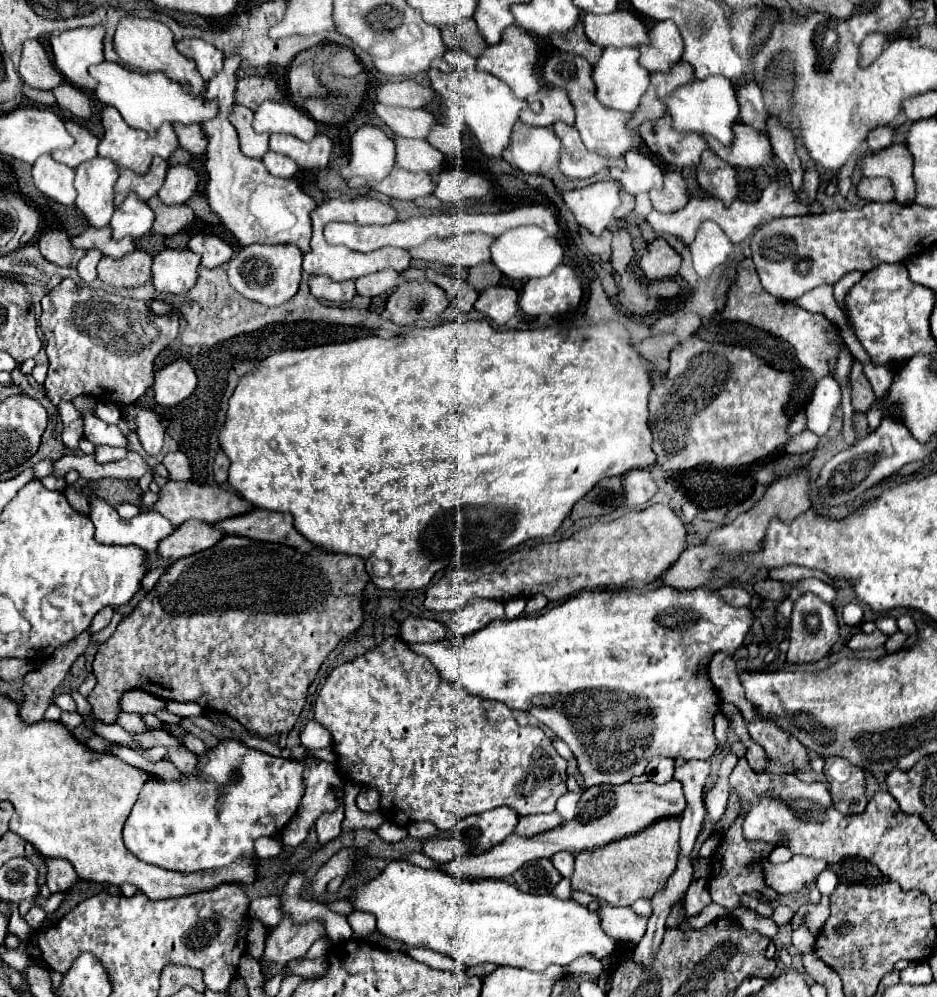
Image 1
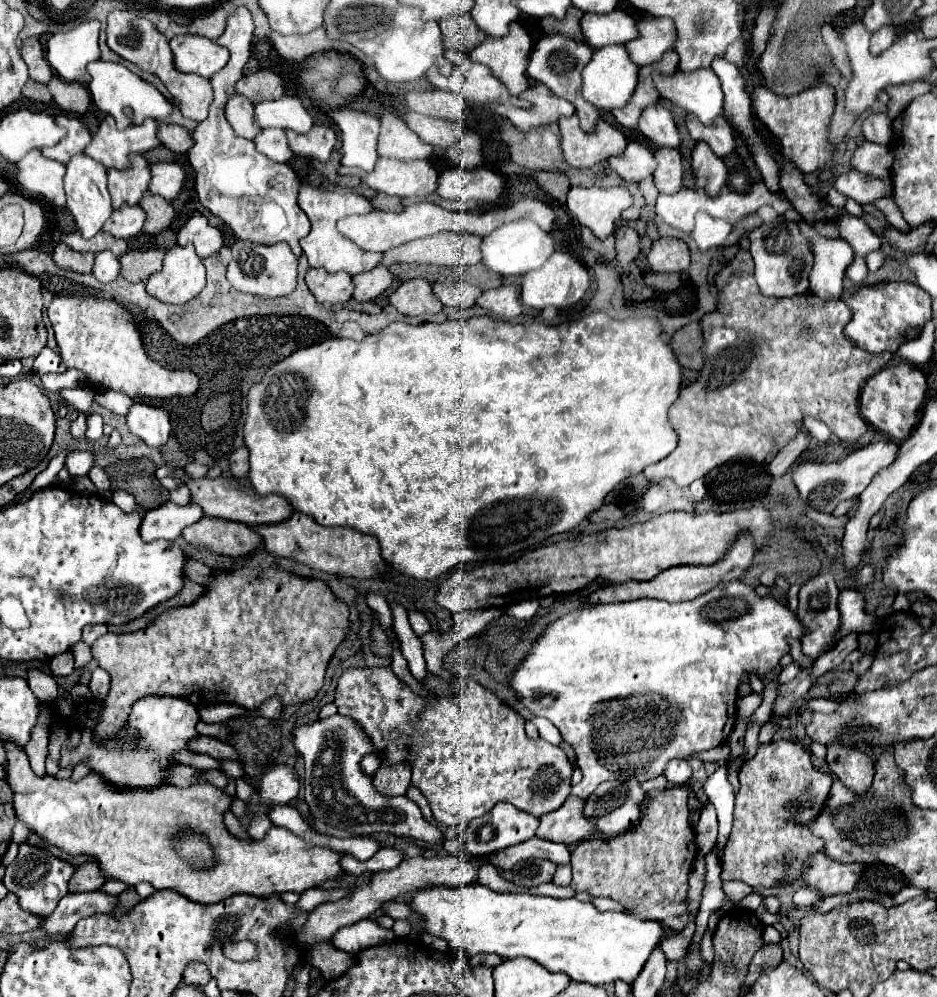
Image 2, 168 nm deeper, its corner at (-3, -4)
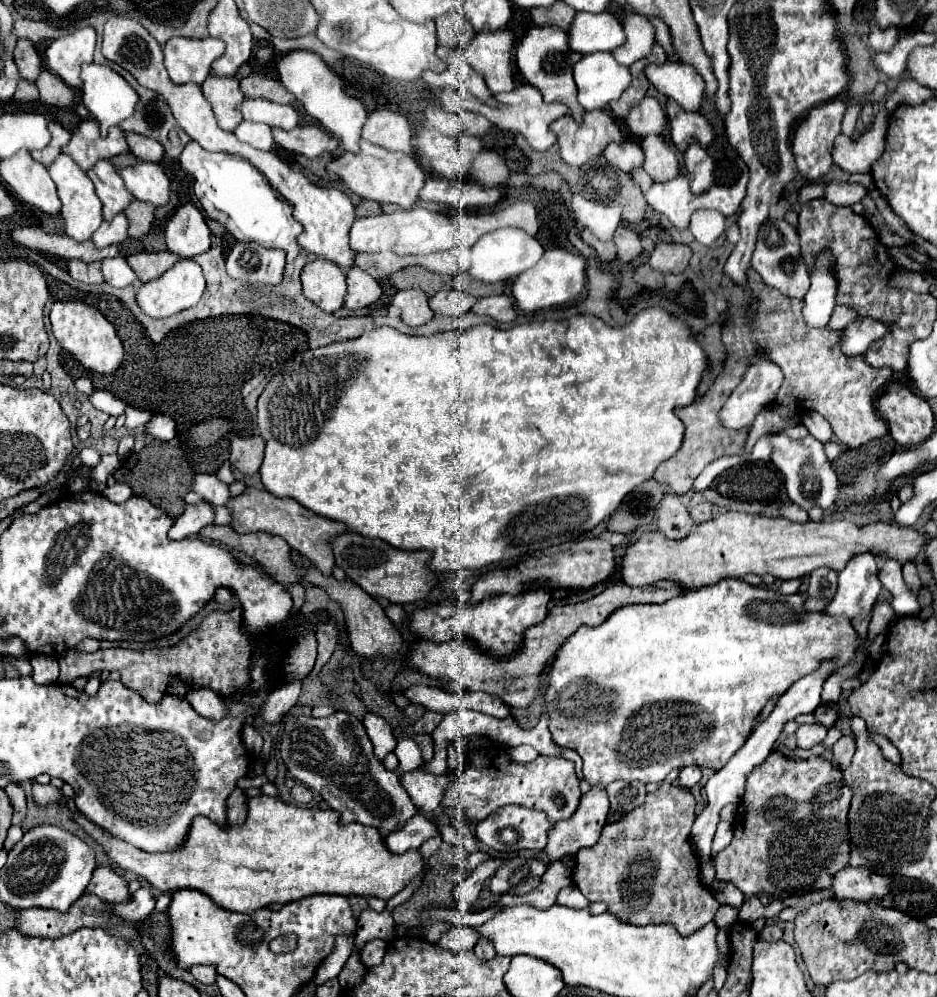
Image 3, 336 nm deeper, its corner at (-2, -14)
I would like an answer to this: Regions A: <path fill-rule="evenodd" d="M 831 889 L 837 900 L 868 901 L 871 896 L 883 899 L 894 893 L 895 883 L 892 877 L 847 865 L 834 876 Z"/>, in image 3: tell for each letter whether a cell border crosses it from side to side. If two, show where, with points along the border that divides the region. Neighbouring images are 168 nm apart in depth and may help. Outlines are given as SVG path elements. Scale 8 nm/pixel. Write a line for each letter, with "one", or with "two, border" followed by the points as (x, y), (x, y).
A: one

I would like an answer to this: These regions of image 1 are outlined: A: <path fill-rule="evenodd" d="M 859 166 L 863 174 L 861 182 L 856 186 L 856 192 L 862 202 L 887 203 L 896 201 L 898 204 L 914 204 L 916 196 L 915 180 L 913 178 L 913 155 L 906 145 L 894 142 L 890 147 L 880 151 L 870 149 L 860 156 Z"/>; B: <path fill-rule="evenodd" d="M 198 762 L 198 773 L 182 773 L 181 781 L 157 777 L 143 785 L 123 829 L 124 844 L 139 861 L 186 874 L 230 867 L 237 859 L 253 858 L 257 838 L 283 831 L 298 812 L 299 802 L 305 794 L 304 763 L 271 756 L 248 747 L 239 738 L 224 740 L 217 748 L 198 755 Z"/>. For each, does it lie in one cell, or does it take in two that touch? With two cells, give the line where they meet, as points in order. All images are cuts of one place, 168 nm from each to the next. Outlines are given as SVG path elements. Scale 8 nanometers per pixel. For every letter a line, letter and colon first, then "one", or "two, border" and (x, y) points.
A: two, border (864, 177), (886, 177), (893, 188), (894, 200)
B: one

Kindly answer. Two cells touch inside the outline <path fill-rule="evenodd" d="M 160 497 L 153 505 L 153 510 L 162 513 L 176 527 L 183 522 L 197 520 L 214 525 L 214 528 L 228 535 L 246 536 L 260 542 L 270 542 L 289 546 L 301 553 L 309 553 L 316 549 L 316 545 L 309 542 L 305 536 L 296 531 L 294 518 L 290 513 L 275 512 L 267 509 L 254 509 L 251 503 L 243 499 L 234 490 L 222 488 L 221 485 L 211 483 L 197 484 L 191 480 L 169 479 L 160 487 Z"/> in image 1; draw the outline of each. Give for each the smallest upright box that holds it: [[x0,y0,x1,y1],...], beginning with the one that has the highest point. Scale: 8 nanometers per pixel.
[[153,479,254,527],[214,509,317,553]]

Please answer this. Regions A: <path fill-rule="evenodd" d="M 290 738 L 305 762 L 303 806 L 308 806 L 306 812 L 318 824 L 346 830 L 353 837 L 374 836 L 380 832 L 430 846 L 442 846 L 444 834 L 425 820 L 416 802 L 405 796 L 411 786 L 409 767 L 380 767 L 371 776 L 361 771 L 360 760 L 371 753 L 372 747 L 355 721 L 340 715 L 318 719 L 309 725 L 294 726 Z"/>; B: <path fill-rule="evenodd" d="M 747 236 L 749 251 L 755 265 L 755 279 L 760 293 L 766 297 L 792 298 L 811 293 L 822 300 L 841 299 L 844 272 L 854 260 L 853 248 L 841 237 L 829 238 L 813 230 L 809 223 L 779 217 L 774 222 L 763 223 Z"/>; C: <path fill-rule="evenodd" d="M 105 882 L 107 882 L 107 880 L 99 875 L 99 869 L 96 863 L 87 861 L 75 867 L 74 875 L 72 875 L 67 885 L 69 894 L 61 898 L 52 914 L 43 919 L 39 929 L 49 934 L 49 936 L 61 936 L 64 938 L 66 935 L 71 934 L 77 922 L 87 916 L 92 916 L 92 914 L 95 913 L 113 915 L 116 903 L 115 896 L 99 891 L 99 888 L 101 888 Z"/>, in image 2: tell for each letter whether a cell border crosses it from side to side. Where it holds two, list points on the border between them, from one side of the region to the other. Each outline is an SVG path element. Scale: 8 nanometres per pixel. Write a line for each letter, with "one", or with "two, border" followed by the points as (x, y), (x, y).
A: two, border (373, 775), (371, 783), (379, 793), (387, 797), (395, 795), (404, 796)
B: two, border (800, 222), (800, 231), (809, 241), (813, 253), (813, 264), (808, 277), (809, 292)
C: two, border (98, 890), (83, 891), (69, 893)

